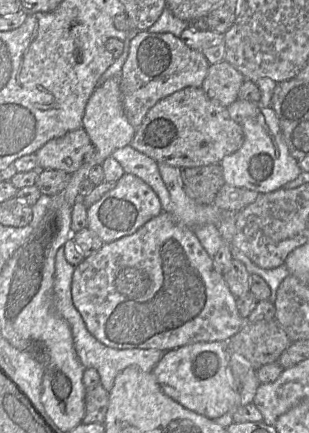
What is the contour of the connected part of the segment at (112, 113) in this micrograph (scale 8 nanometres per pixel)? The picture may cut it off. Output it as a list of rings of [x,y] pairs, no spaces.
[[[112,77],[99,84],[90,96],[83,115],[83,128],[90,137],[97,153],[95,158],[88,161],[88,167],[102,165],[104,160],[122,147],[131,145],[136,129],[129,123],[122,105],[122,93],[119,77]]]

